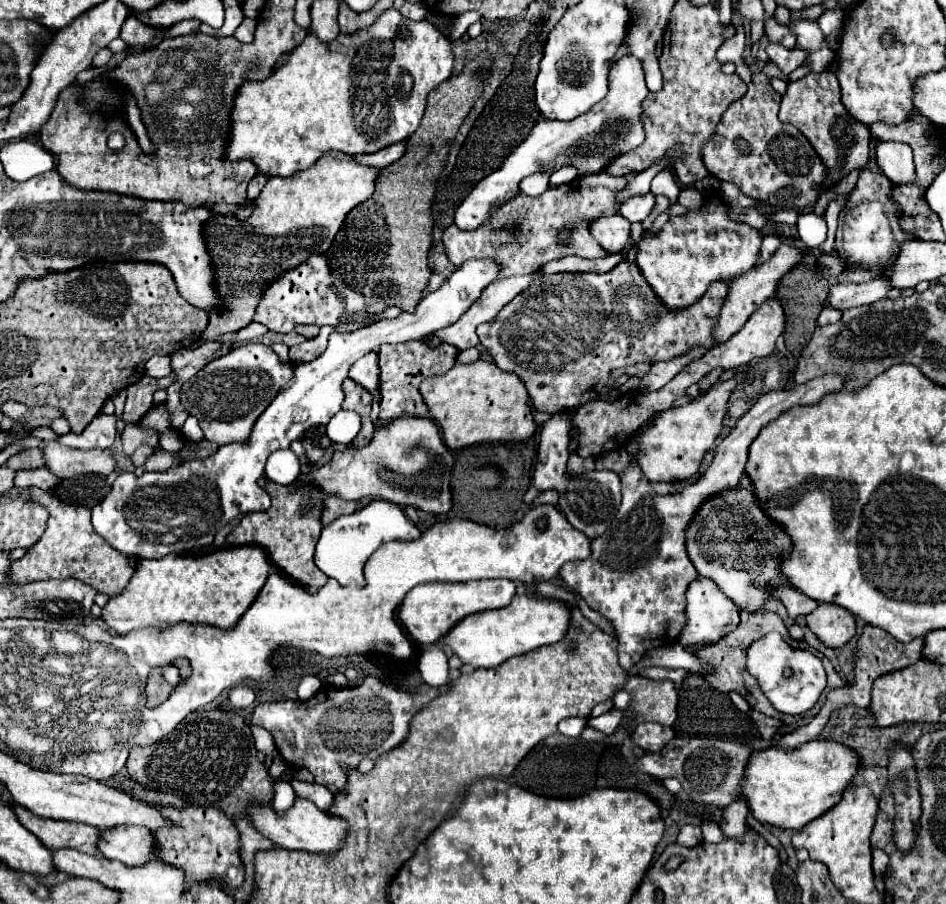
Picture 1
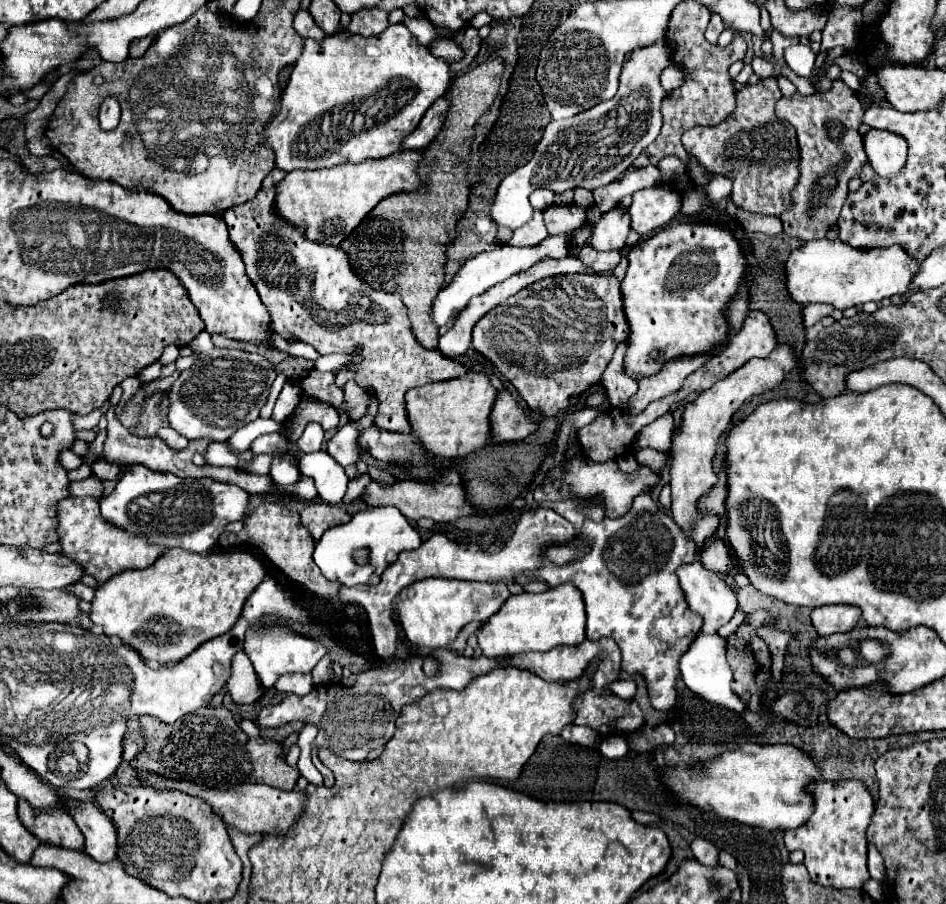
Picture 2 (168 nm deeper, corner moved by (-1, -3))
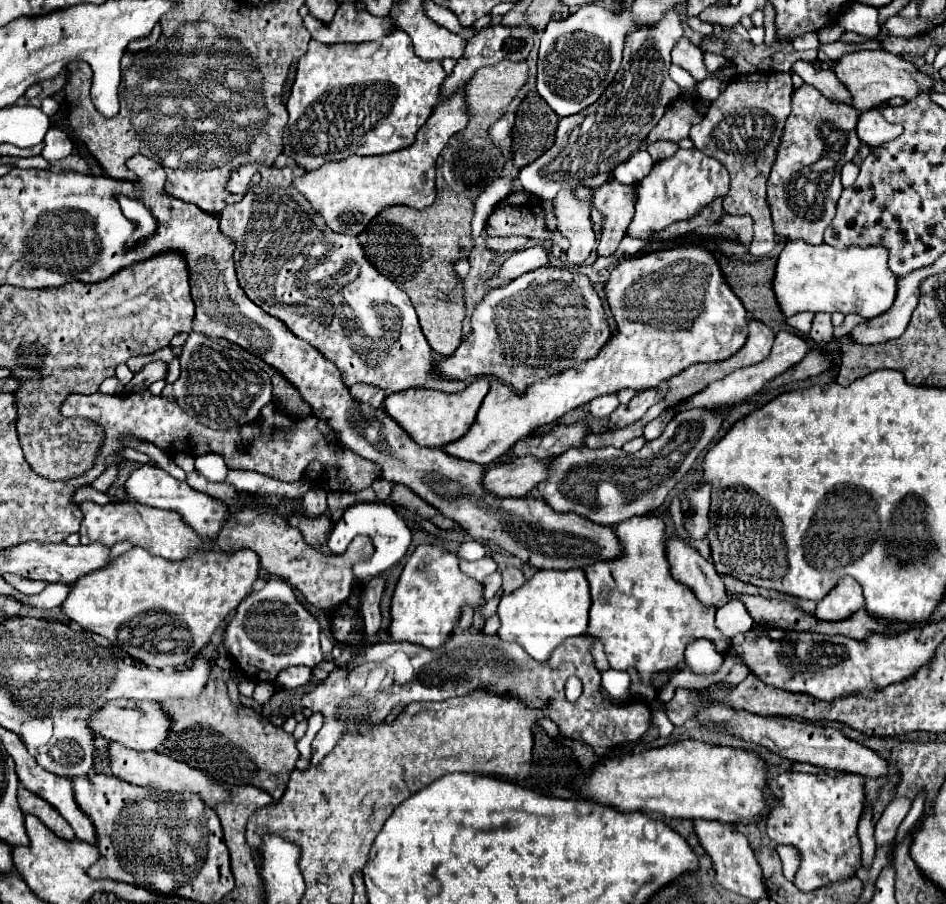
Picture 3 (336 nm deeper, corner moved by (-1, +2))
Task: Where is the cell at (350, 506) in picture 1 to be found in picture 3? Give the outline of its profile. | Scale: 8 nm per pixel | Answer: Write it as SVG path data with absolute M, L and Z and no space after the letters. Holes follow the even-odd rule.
M292 515L292 517L288 519L288 523L290 523L292 527L296 527L296 529L300 529L304 541L306 541L308 545L316 547L316 549L328 541L328 533L330 533L330 527L332 527L332 525L330 525L330 519L328 519L326 515L316 517L316 519L302 519L302 517L298 517L298 515Z

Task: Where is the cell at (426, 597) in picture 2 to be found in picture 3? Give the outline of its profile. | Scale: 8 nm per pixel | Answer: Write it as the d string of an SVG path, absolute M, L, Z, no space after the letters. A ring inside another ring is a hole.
M418 545L396 583L388 633L394 641L408 641L420 647L436 649L450 637L452 629L458 625L462 607L476 607L480 597L482 583L460 571L456 555L434 545Z

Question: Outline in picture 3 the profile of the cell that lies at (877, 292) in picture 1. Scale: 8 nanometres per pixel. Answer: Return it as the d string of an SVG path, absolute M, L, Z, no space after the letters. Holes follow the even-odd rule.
M796 313L796 315L788 317L786 323L790 327L798 329L800 333L808 333L810 331L810 323L812 323L812 317L814 317L814 313Z

